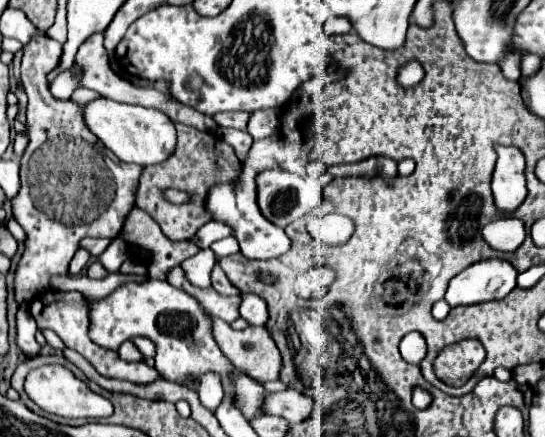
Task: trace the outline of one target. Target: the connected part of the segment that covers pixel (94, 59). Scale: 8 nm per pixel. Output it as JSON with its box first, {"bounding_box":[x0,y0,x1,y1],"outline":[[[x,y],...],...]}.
{"bounding_box":[74,33,218,133],"outline":[[[96,33],[88,41],[84,41],[84,45],[80,45],[80,51],[78,51],[76,59],[74,59],[74,63],[78,65],[78,83],[80,83],[80,87],[92,89],[92,91],[100,93],[100,97],[108,97],[108,99],[114,99],[114,101],[120,101],[120,103],[136,103],[136,105],[144,105],[144,107],[156,107],[156,109],[168,113],[170,119],[180,121],[180,123],[186,123],[186,125],[192,125],[192,127],[200,129],[200,131],[214,133],[218,129],[218,125],[214,123],[212,117],[208,117],[204,113],[198,113],[196,109],[186,107],[182,103],[174,103],[174,101],[170,101],[168,95],[160,93],[156,89],[140,89],[140,87],[134,87],[132,83],[128,83],[120,75],[116,75],[110,69],[110,65],[108,65],[108,55],[106,55],[106,49],[104,49],[102,41],[104,41],[102,33]]]}

